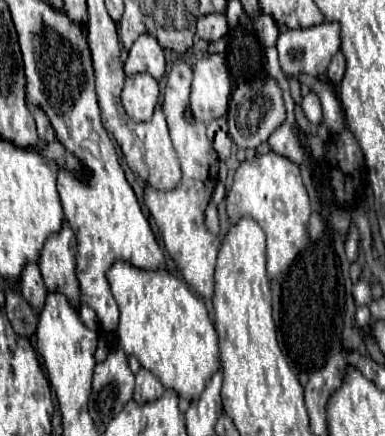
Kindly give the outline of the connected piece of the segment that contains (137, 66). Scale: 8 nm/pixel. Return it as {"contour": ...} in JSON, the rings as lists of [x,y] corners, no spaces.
{"contour":[[[141,35],[131,51],[129,57],[125,61],[125,75],[133,75],[133,73],[151,73],[157,81],[165,75],[165,55],[161,45],[157,43],[157,39],[153,35]]]}

